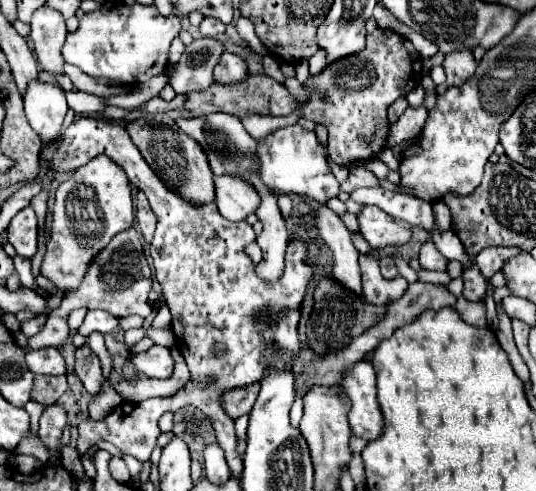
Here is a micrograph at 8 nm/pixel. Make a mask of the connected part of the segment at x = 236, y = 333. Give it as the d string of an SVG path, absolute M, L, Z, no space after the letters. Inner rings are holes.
M75 120L67 128L61 142L53 142L43 148L41 164L47 160L49 168L53 170L73 172L99 154L109 156L125 170L129 182L147 194L149 204L159 218L149 252L155 266L155 278L161 284L165 302L173 316L171 330L193 378L183 392L177 392L171 398L151 398L141 404L127 402L125 406L117 406L105 420L83 420L79 424L77 450L81 452L81 456L85 456L95 446L95 442L107 440L117 446L121 454L129 454L139 462L145 462L149 460L157 442L151 438L159 436L159 416L165 412L177 412L179 408L183 408L183 404L191 404L199 408L211 422L217 442L225 450L231 472L239 474L243 464L241 456L235 450L235 422L225 414L219 398L229 388L261 380L261 372L265 372L265 364L261 364L261 348L265 348L265 344L281 344L281 348L285 348L289 356L289 364L295 366L295 358L301 350L301 340L297 334L301 302L315 272L315 266L309 262L307 242L299 236L291 238L285 250L285 270L281 280L261 280L255 274L255 265L251 258L243 252L245 244L253 242L253 228L247 222L225 220L217 212L215 202L197 206L183 196L173 194L143 160L137 146L129 140L125 128L109 120ZM217 342L227 346L227 354L211 354L211 348Z

